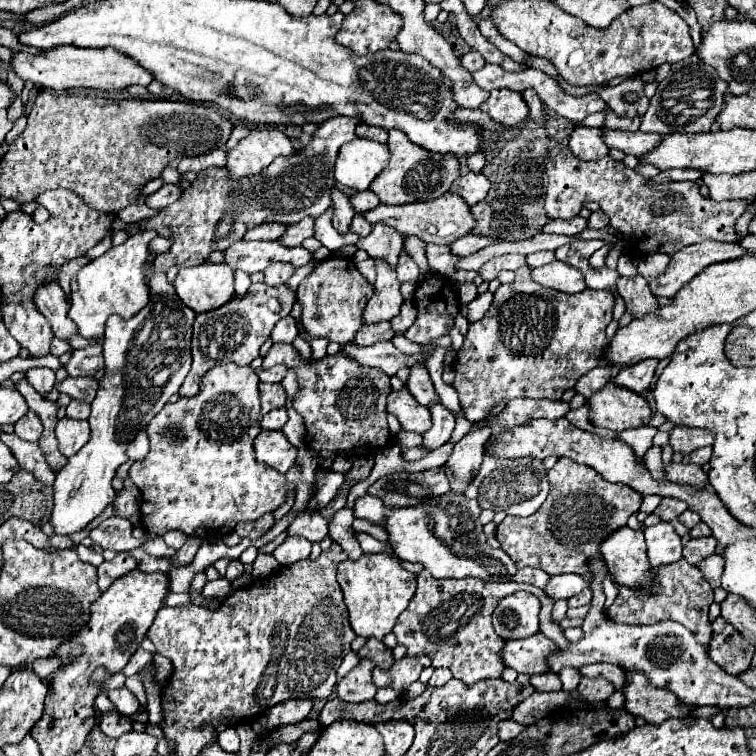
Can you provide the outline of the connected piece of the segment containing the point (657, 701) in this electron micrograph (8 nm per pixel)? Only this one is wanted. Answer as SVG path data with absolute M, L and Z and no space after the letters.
M628 670L628 682L624 686L626 710L634 716L642 716L650 724L662 724L666 718L686 718L690 708L684 702L678 702L670 690L654 688L646 676L638 670Z

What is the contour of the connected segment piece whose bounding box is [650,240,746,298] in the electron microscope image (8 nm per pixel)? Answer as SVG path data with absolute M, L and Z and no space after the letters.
M706 240L700 244L684 246L680 252L676 252L672 256L670 266L666 268L664 276L654 280L650 288L656 294L656 298L660 298L660 296L672 298L672 294L676 294L686 282L690 282L690 278L700 274L706 266L716 264L716 262L736 260L744 254L746 254L746 250L738 242L726 244L726 242Z

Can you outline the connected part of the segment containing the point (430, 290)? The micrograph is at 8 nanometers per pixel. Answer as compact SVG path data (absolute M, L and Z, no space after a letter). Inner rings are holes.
M428 272L418 282L418 288L416 288L416 294L414 294L414 304L416 304L418 316L416 316L416 322L404 332L404 336L410 342L418 342L418 344L428 344L428 342L434 342L436 338L446 336L452 330L454 318L460 310L458 294L456 294L456 288L452 286L450 278L446 278L442 274L436 274L436 272Z

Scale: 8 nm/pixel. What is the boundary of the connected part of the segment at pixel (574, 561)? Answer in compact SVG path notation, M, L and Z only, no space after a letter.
M560 458L554 468L548 470L550 494L544 504L526 518L506 516L498 528L496 538L502 550L514 558L518 568L532 566L548 572L550 576L576 572L592 580L588 570L588 558L600 556L598 544L610 532L626 526L626 520L642 504L642 496L634 494L630 486L618 486L606 482L590 466L582 466L572 458Z

